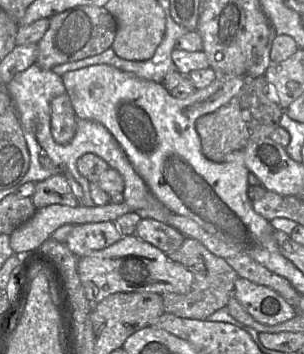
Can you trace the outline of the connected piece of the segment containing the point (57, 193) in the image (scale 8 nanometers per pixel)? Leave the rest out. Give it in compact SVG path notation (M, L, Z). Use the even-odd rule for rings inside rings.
M62 173L52 175L43 181L37 182L34 194L32 195L32 201L37 209L54 204L70 207L79 205L66 176Z

